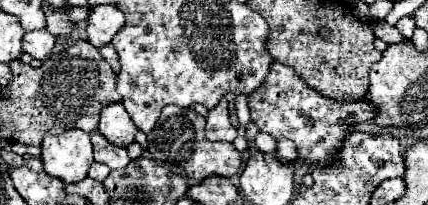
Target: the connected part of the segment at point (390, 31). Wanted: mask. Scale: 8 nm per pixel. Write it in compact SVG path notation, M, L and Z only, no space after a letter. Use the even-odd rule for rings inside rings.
M378 21L374 25L374 35L386 43L406 43L406 37L400 35L400 31L392 25L388 25L386 21Z

